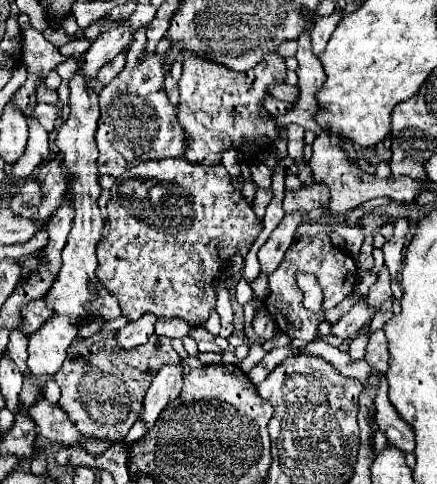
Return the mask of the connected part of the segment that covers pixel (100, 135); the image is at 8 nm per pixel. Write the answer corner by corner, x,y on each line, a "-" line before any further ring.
169,47
165,57
147,53
145,59
127,61
125,69
99,91
101,117
95,135
99,149
99,175
119,177
123,171
143,161
183,155
183,127
179,127
179,121
175,119
175,105
171,105
163,89
165,73
177,57
179,47

